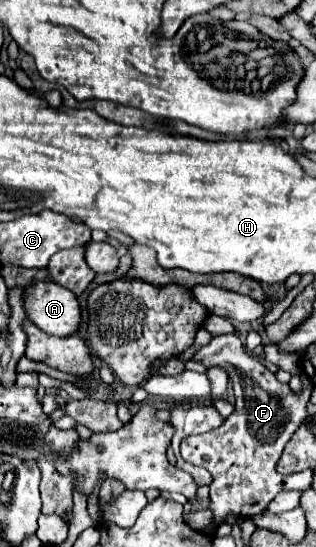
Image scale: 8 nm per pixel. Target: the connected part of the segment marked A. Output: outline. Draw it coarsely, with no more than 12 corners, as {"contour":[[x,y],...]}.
{"contour":[[25,287],[27,317],[45,333],[77,335],[81,307],[69,289]]}

